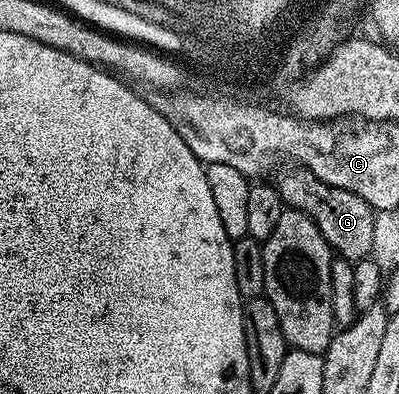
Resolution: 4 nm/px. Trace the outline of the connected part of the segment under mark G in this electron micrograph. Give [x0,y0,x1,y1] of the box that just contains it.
[279,166,377,262]

